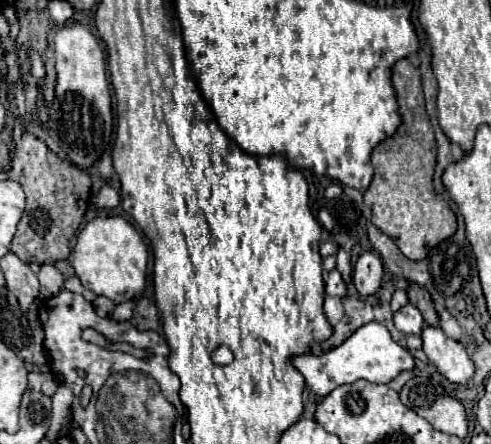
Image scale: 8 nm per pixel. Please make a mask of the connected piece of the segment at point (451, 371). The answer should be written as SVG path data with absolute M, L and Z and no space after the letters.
M426 326L422 330L422 340L428 362L434 364L448 382L466 384L474 376L474 364L468 358L464 346L448 338L440 328Z

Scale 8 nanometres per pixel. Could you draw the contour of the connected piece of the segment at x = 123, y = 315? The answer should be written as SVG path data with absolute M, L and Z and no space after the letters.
M134 300L118 304L116 310L112 312L112 318L114 318L114 320L128 320L128 318L132 316L132 308L134 308Z

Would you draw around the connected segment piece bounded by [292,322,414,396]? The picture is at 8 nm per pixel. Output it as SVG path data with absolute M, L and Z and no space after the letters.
M370 322L362 328L358 328L346 342L342 342L342 346L330 350L328 354L322 354L322 356L302 354L302 356L296 356L292 362L306 378L306 386L318 396L326 396L334 388L356 382L360 378L374 382L374 384L386 384L400 372L414 370L412 354L404 346L394 342L390 332L386 330L386 326L382 326L378 322Z

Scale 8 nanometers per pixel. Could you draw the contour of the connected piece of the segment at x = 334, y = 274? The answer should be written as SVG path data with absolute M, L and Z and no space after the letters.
M334 268L330 274L328 274L328 280L326 280L326 294L328 296L346 296L346 282L342 280L340 272Z

